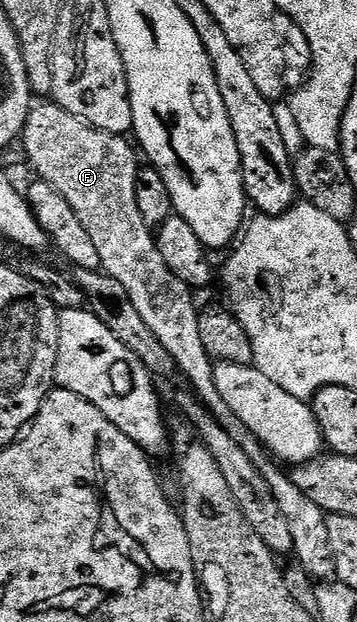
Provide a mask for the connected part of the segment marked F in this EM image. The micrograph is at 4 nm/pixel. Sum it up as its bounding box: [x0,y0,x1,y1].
[21,103,337,579]

